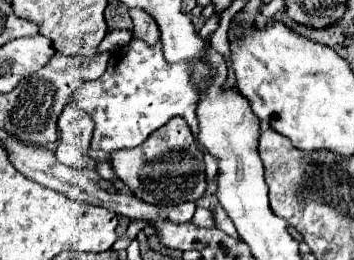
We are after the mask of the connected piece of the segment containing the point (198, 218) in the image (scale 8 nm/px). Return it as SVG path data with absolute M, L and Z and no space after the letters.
M197 207L193 219L191 219L195 225L201 225L201 227L213 227L213 217L211 217L211 211L205 209L205 207Z

